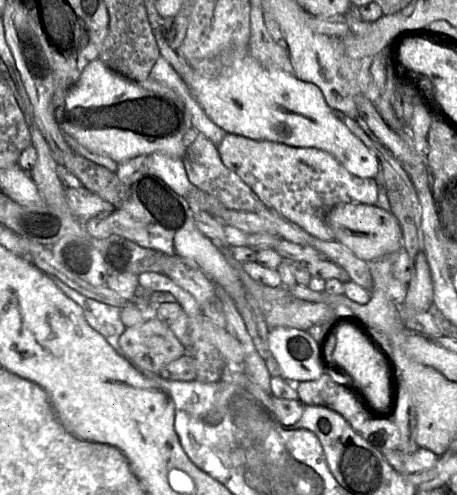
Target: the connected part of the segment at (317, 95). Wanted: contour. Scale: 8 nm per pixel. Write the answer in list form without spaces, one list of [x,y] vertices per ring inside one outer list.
[[[248,52],[226,65],[218,75],[206,78],[197,72],[191,84],[192,95],[206,115],[226,133],[244,136],[253,140],[264,140],[291,147],[313,147],[331,154],[348,172],[361,178],[375,178],[379,171],[379,160],[364,142],[353,134],[337,113],[328,106],[320,88],[313,83],[298,79],[292,72],[270,70],[262,66]]]

